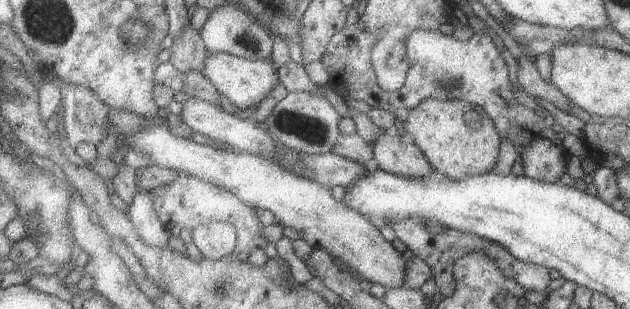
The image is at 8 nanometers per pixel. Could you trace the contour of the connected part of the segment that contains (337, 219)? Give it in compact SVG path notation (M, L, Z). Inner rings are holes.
M164 124L143 128L139 134L119 134L119 140L127 140L131 148L139 148L139 152L151 156L161 169L171 168L185 175L205 178L231 189L250 205L271 210L275 222L301 232L302 238L312 248L324 248L333 258L345 262L365 280L382 284L387 289L403 287L407 264L404 256L381 235L378 224L345 206L343 201L335 200L332 189L321 186L319 182L285 170L263 156L219 150L214 146L193 142L185 138L185 134L173 132Z

